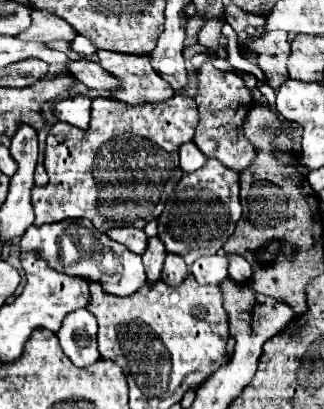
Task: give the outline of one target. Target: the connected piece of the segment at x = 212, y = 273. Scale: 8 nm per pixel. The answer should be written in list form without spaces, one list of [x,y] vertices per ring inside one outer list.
[[[218,253],[218,255],[210,255],[210,257],[196,259],[194,265],[190,267],[190,273],[196,277],[196,281],[198,281],[200,285],[220,283],[222,279],[228,277],[226,257],[224,257],[222,253]]]

